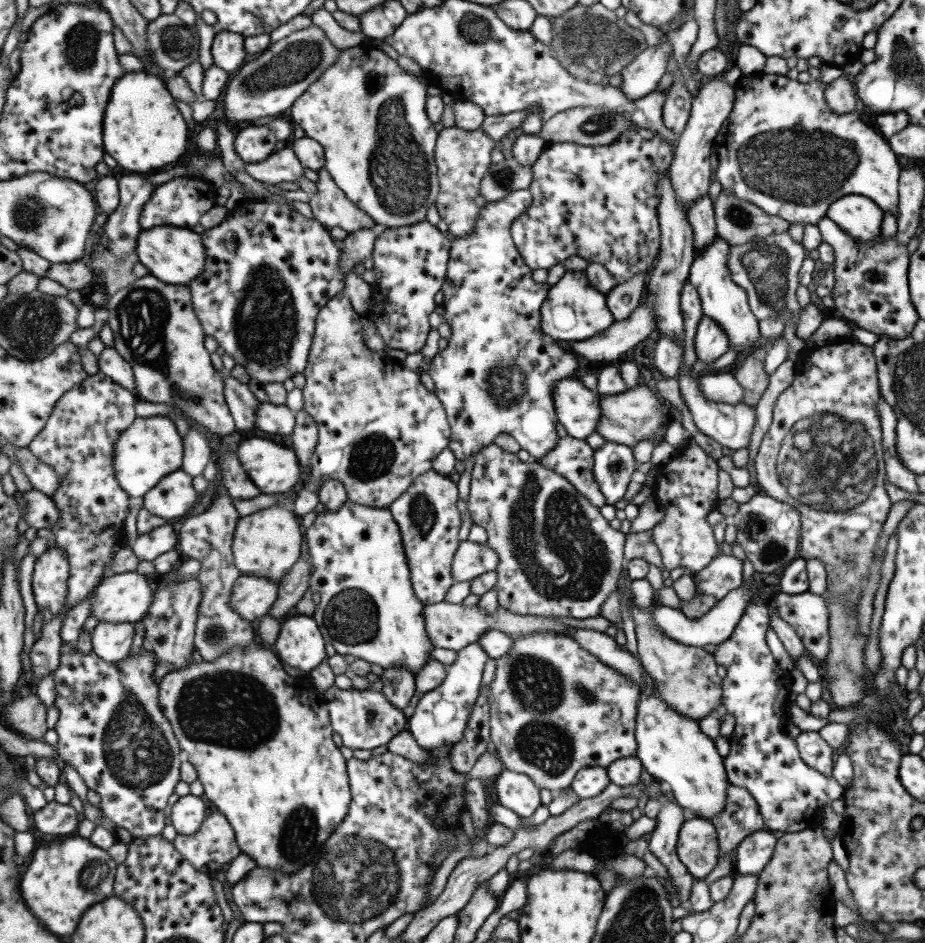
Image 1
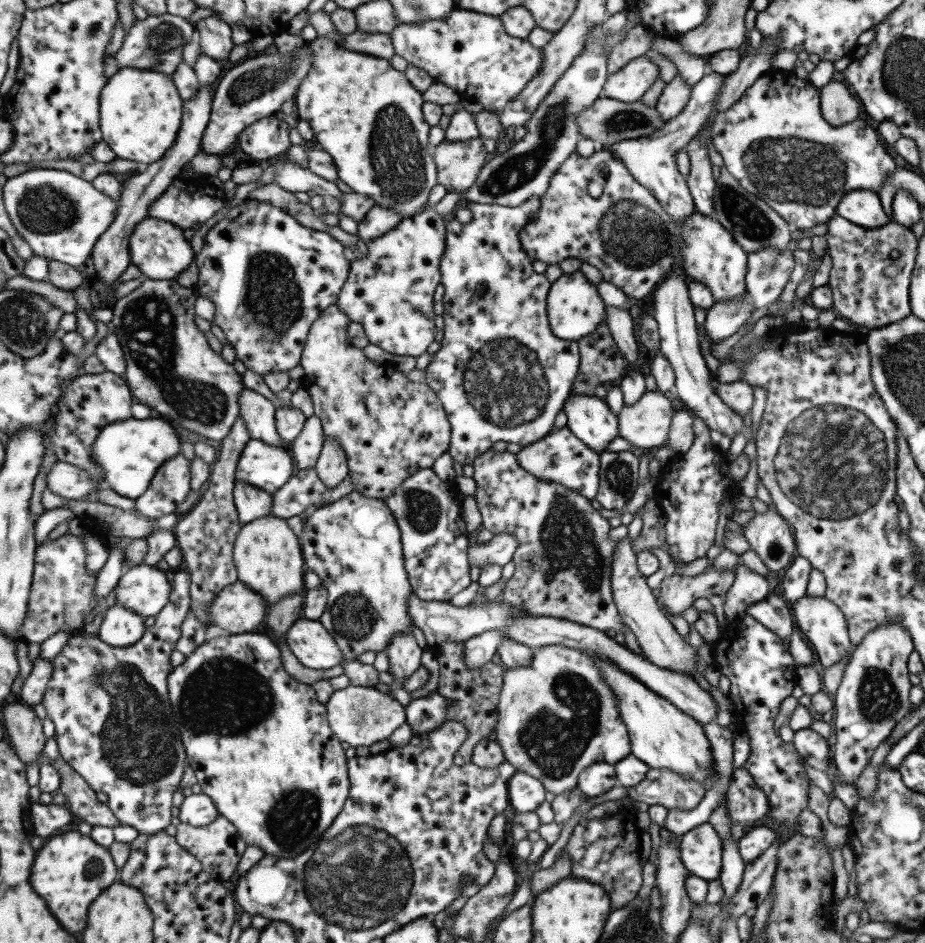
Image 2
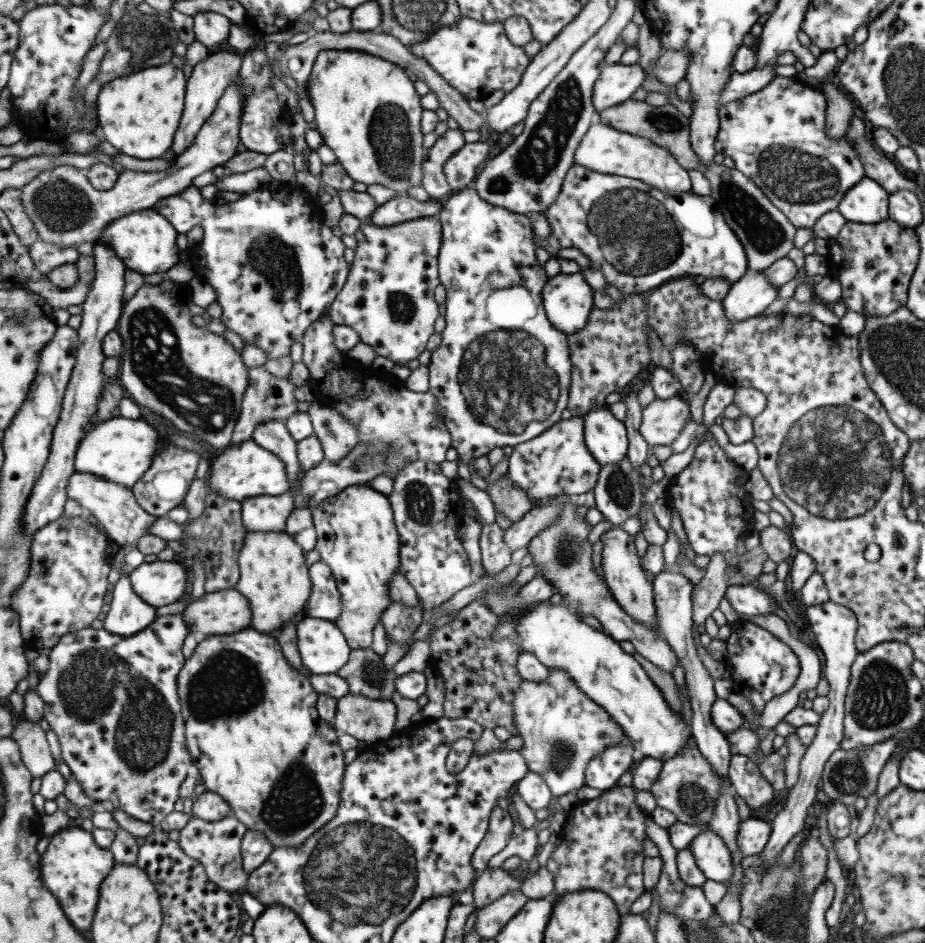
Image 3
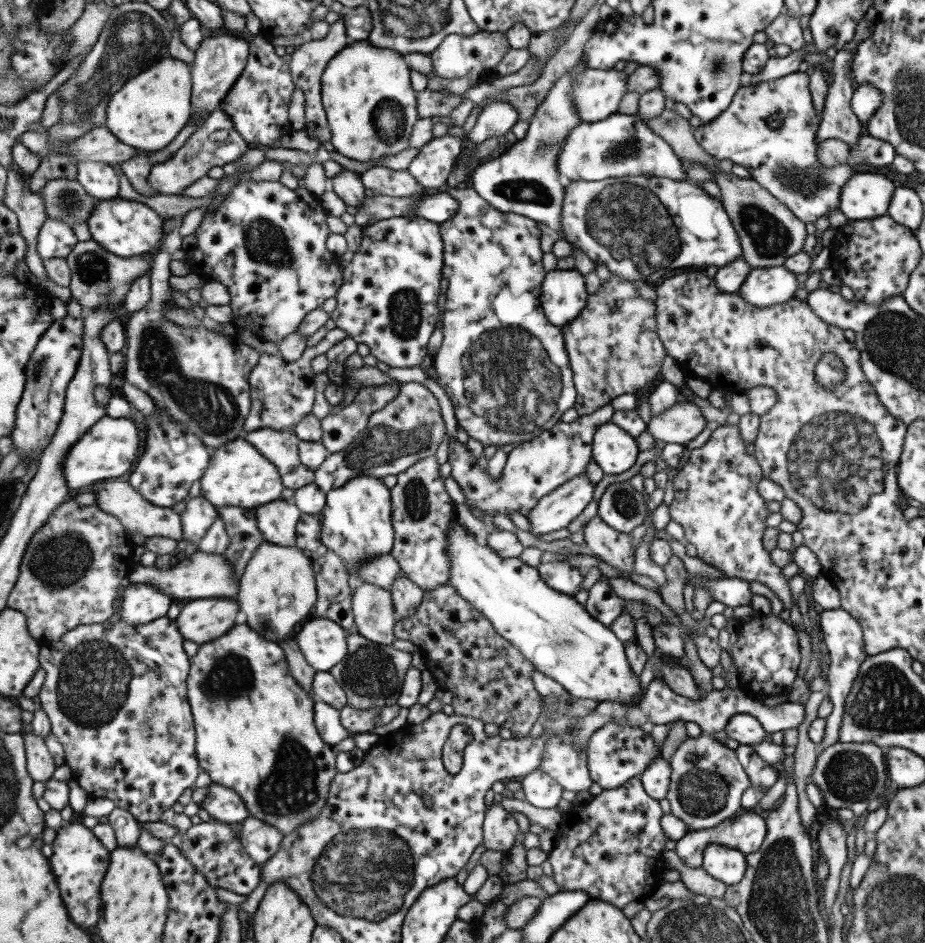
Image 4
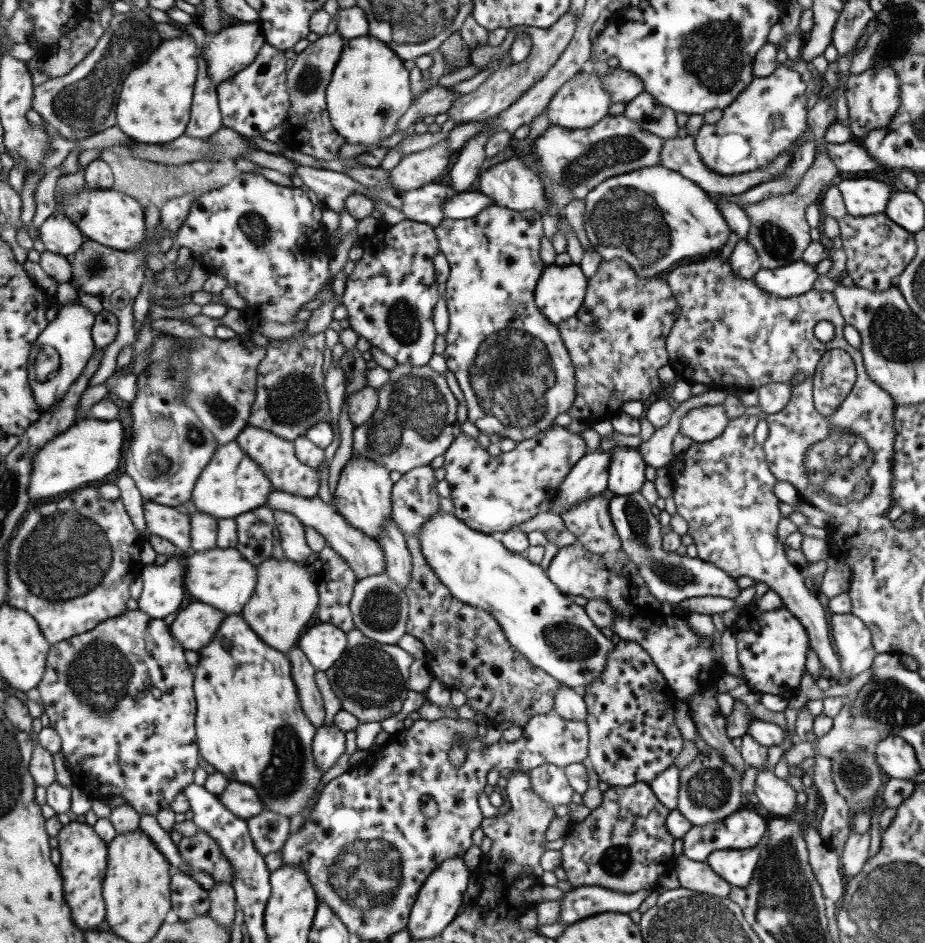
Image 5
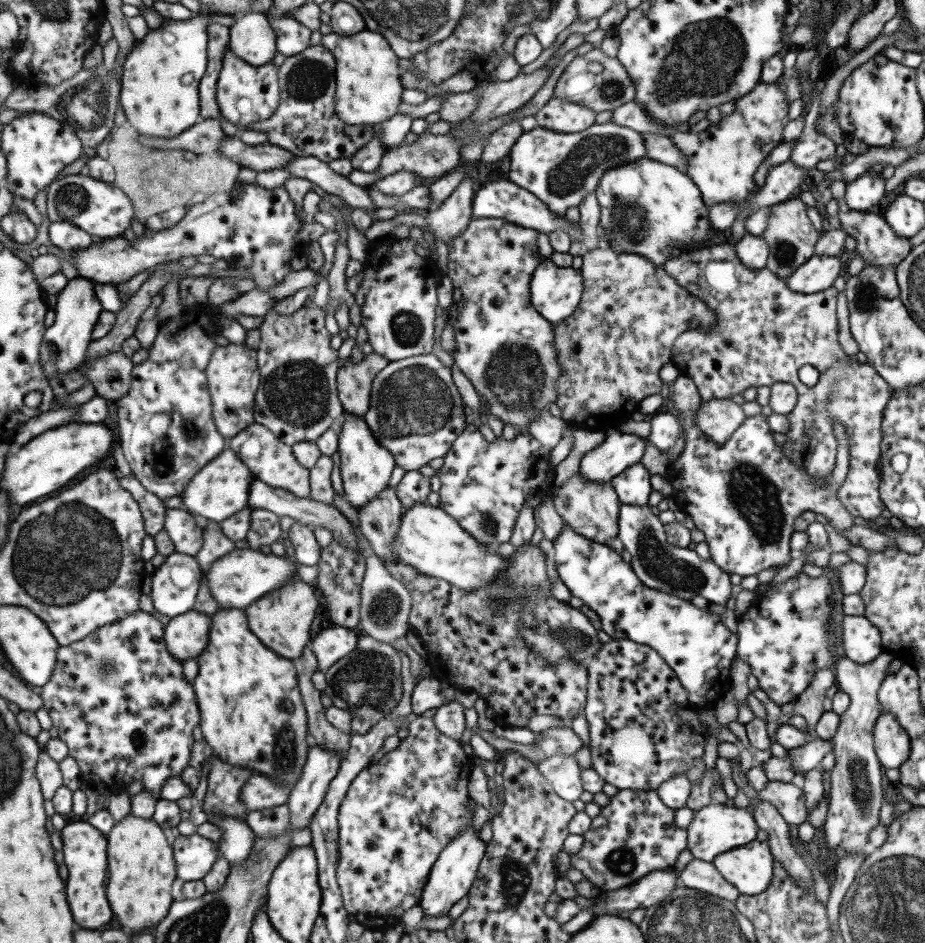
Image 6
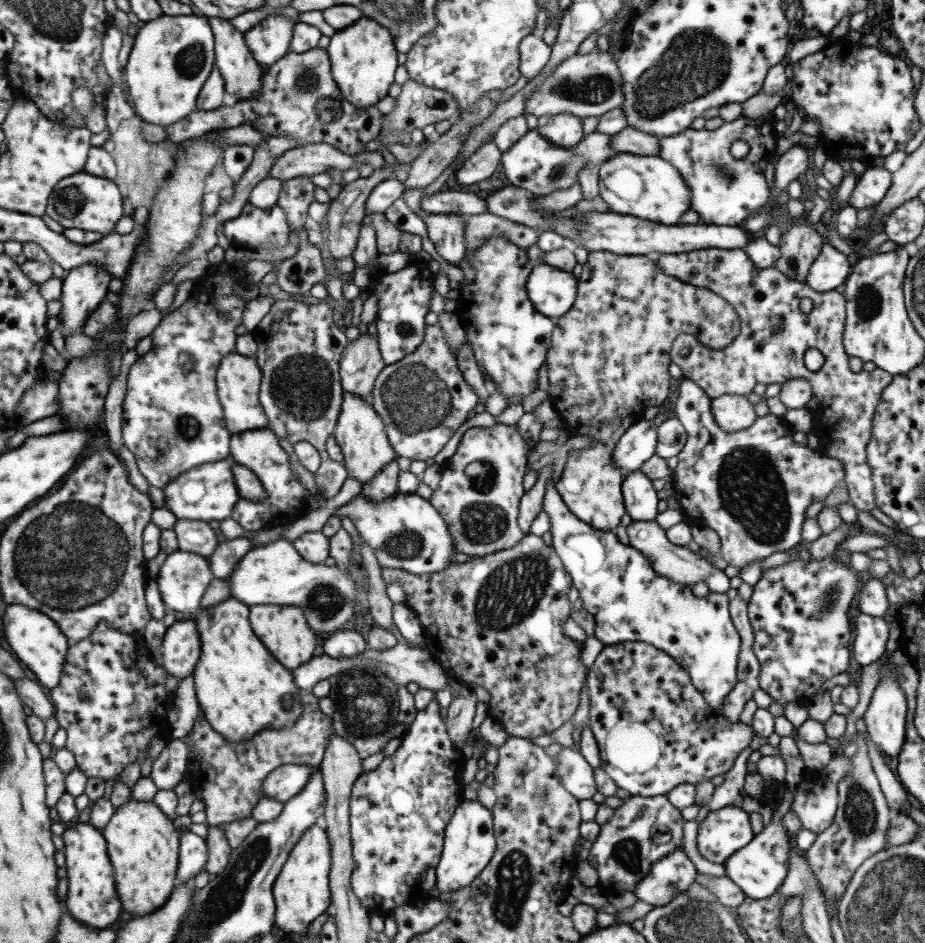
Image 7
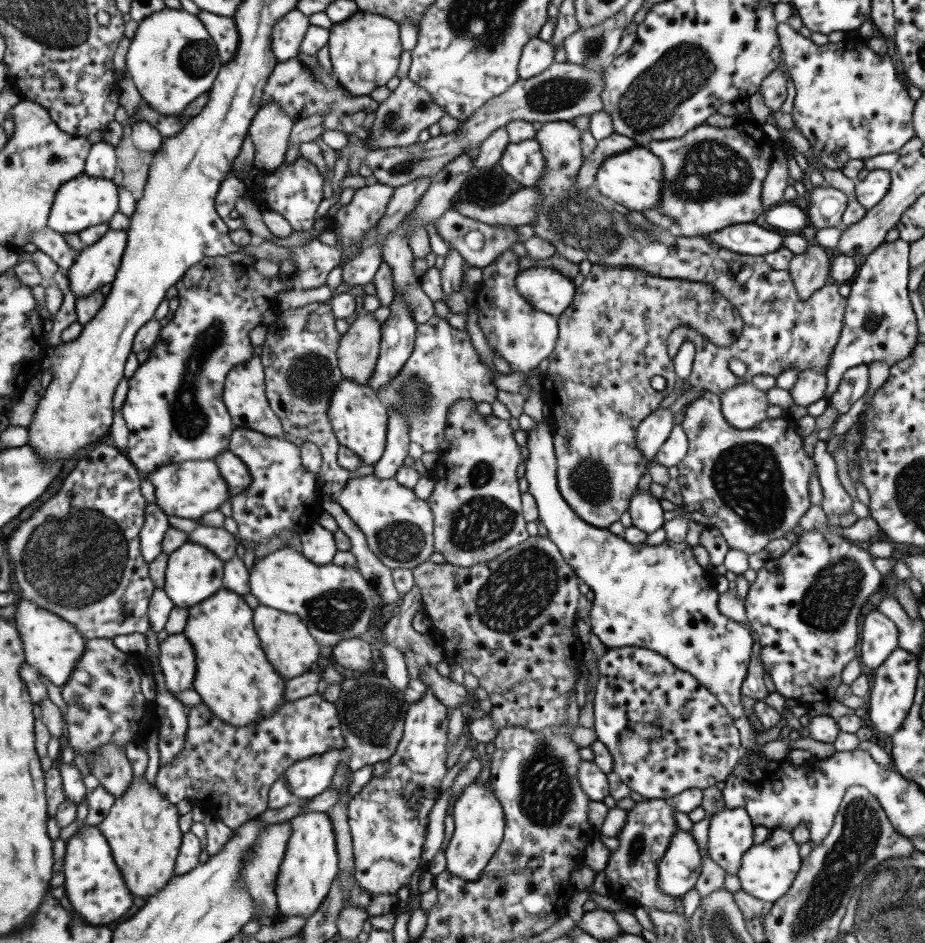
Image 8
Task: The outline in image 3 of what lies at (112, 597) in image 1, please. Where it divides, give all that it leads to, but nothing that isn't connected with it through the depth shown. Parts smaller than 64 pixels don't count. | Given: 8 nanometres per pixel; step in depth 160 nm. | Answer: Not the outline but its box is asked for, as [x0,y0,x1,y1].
[130,560,189,608]

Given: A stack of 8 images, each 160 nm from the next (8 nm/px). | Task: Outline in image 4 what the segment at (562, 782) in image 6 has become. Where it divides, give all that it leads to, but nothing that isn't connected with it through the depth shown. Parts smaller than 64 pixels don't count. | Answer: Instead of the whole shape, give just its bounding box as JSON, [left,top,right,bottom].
[520,768,563,808]

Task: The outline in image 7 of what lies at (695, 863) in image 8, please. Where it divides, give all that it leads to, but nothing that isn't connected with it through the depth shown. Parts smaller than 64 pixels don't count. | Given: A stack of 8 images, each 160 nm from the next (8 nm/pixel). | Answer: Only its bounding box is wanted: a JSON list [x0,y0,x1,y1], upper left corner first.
[632,846,696,907]

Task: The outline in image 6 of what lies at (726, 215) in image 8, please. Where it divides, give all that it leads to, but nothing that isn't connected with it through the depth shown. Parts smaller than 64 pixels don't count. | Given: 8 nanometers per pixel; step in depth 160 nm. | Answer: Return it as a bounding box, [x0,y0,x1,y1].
[669,75,790,208]

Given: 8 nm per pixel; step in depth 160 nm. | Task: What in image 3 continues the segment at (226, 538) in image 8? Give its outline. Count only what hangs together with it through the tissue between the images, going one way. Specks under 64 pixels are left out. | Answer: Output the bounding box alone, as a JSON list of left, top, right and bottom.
[68,470,159,548]

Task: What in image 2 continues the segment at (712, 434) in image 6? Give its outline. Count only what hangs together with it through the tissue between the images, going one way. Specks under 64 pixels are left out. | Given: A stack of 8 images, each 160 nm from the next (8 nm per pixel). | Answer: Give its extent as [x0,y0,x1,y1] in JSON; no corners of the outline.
[616,390,674,450]

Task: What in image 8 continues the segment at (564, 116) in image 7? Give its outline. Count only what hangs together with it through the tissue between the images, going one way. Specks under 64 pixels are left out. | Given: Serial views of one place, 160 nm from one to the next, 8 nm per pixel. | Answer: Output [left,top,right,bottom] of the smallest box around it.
[531,121,846,395]

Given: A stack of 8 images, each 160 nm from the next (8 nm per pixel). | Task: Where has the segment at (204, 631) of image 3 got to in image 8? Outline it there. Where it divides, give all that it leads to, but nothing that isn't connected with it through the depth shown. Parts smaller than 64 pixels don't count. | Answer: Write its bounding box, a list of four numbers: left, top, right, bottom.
[159,634,197,693]

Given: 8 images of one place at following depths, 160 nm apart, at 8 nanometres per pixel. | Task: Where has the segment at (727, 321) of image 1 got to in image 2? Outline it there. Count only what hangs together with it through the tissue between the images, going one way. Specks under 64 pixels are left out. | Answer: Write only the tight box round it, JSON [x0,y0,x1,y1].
[518,148,746,303]

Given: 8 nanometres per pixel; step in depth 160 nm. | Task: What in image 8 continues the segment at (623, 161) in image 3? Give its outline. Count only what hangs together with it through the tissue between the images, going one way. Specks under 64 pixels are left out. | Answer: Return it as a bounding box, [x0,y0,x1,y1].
[498,139,543,187]

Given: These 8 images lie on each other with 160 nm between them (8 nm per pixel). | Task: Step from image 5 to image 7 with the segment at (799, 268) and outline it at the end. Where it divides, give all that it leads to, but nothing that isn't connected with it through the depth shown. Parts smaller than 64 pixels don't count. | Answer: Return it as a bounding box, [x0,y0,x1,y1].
[804,244,852,292]

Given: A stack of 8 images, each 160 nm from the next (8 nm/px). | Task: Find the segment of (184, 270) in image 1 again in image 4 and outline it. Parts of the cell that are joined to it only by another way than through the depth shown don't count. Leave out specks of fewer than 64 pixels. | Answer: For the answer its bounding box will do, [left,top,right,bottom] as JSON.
[87,198,166,258]

